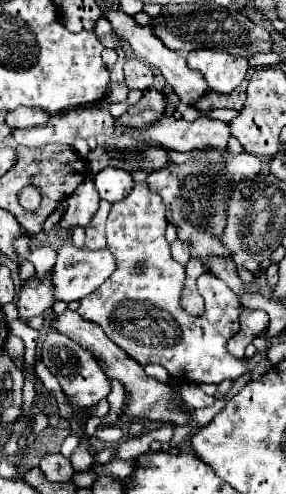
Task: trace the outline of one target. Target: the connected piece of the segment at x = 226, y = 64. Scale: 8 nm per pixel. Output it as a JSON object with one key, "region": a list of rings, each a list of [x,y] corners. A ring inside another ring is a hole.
{"region":[[[198,49],[192,51],[186,59],[190,69],[200,71],[210,89],[216,93],[230,93],[234,91],[246,77],[250,69],[246,57],[230,55],[228,51],[214,51],[214,49]]]}

